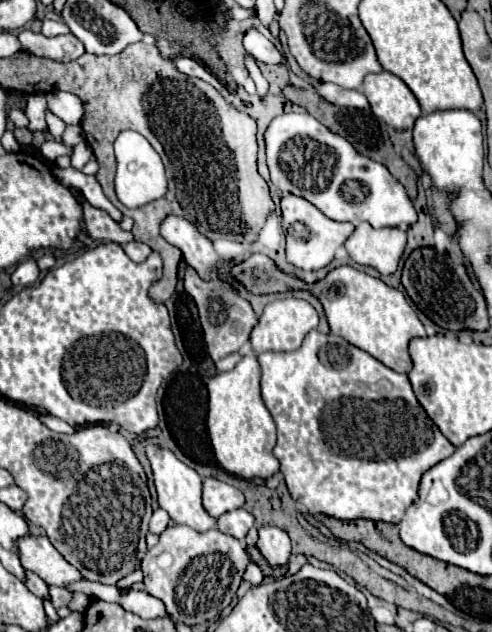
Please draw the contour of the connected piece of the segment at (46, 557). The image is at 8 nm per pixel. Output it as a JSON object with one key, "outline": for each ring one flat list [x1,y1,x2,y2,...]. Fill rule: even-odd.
{"outline":[[28,535,20,539,18,555,20,555,20,563,28,571,44,579,48,585,66,587,74,581,84,579,82,573,56,551,56,547,48,541,48,537]]}

